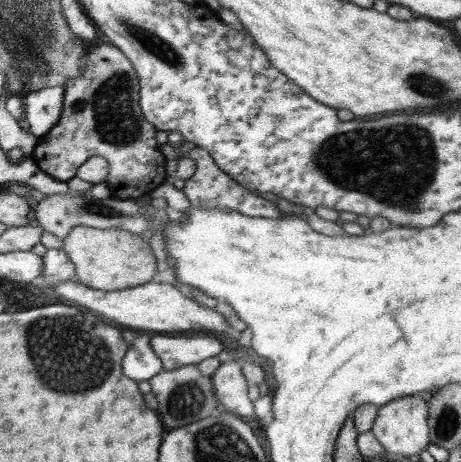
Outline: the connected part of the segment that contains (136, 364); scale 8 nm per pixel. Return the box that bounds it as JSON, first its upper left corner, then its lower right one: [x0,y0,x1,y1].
[122,335,163,381]

